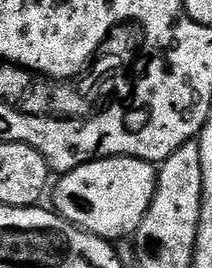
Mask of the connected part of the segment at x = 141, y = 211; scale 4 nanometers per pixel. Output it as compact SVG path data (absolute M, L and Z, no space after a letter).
M107 156L80 165L59 180L62 181L58 185L55 183L52 188L53 211L93 236L119 242L125 236L126 239L133 237L140 222L144 222L144 214L148 214L148 206L152 206L152 198L156 194L158 168L149 160Z

